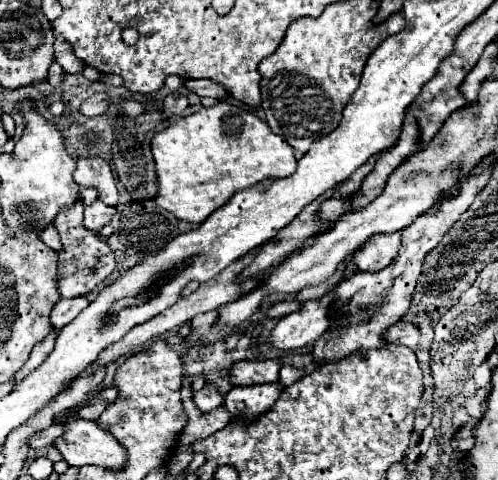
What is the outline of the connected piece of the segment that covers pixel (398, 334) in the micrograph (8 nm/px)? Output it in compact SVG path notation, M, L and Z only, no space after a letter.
M398 321L392 327L388 327L388 331L384 331L386 343L400 343L410 349L418 347L418 339L420 339L418 327L412 323L406 323L406 321Z

